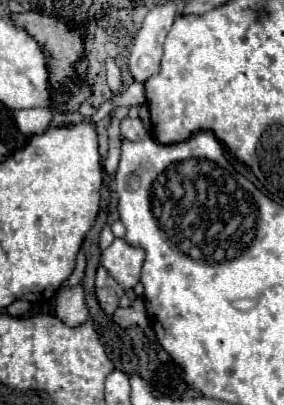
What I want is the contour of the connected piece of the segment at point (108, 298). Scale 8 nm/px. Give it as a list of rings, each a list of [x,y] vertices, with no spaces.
[[[105,268],[97,270],[95,292],[97,292],[97,300],[99,300],[101,308],[105,310],[107,316],[111,316],[115,312],[115,308],[119,306],[119,298],[123,294],[123,288],[117,284],[115,278],[111,278],[111,274]]]

